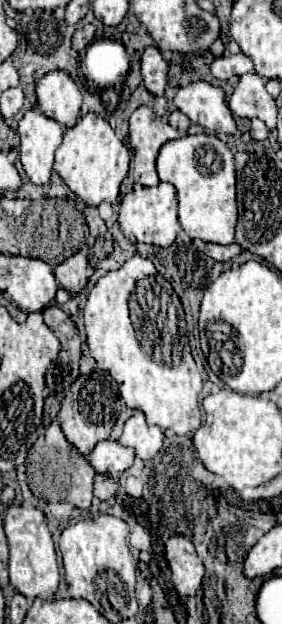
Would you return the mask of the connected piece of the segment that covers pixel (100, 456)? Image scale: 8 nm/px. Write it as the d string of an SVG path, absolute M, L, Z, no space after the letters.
M104 440L96 444L96 448L86 456L86 460L98 474L118 480L118 476L132 466L134 452L130 448L124 448L120 442Z

